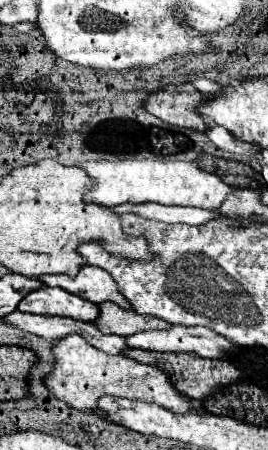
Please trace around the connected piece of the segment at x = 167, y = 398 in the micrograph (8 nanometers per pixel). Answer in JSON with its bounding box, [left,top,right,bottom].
[45,333,207,413]

